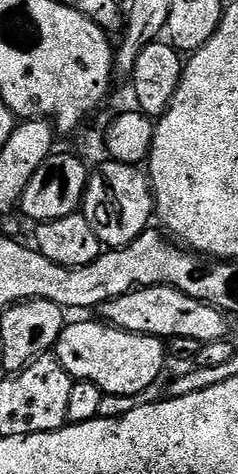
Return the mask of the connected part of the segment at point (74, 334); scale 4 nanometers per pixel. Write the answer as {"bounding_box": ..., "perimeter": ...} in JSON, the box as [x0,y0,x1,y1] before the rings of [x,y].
{"bounding_box":[55,320,166,395],"perimeter":[[[103,320],[76,321],[65,324],[62,335],[56,340],[55,355],[62,363],[62,367],[77,381],[98,383],[103,393],[110,395],[138,395],[146,391],[146,387],[157,384],[164,373],[164,357],[166,358],[166,345],[161,338],[147,337],[141,333],[127,333],[115,329],[113,325]]]}

